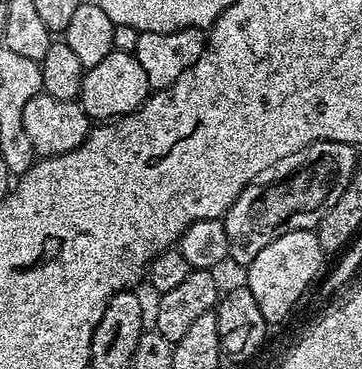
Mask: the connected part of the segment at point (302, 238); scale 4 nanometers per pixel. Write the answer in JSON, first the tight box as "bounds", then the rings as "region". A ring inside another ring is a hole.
{"bounds":[244,230,324,324],"region":[[[314,230],[284,232],[284,236],[272,240],[268,248],[256,252],[256,256],[245,267],[244,284],[252,292],[267,324],[282,322],[293,312],[302,293],[317,280],[318,273],[322,270],[322,261],[324,255]]]}

